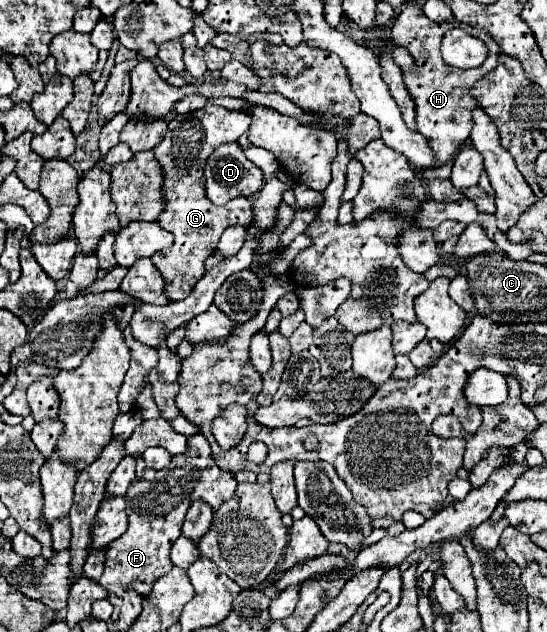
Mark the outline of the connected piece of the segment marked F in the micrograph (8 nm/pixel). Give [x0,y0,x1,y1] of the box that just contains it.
[99,433,235,597]

